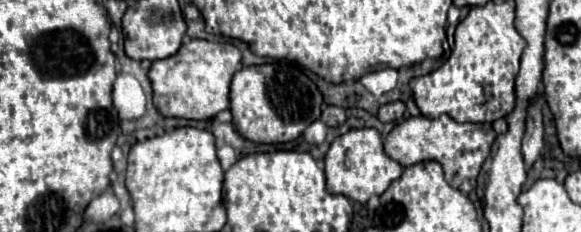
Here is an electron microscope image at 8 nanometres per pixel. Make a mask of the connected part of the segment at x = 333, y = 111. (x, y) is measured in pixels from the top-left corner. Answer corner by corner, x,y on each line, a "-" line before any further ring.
326,106
320,120
328,126
342,126
346,122
346,110
338,106

